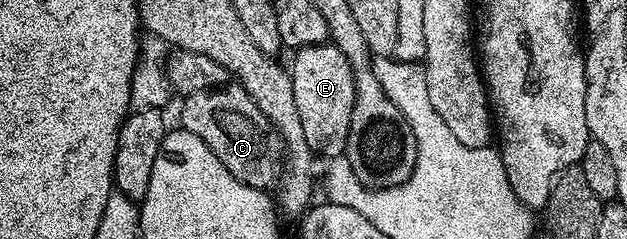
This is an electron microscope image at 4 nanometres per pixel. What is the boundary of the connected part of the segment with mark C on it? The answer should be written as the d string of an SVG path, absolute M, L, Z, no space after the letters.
M220 85L213 91L188 95L182 103L183 108L179 111L182 130L201 137L217 161L221 161L221 165L225 165L225 169L229 169L237 181L262 192L278 184L285 166L285 144L242 87Z

